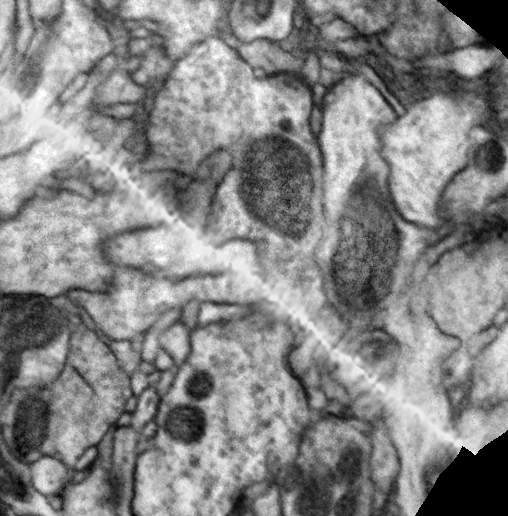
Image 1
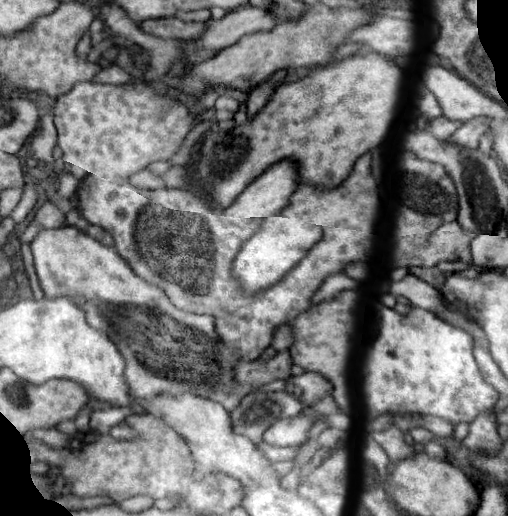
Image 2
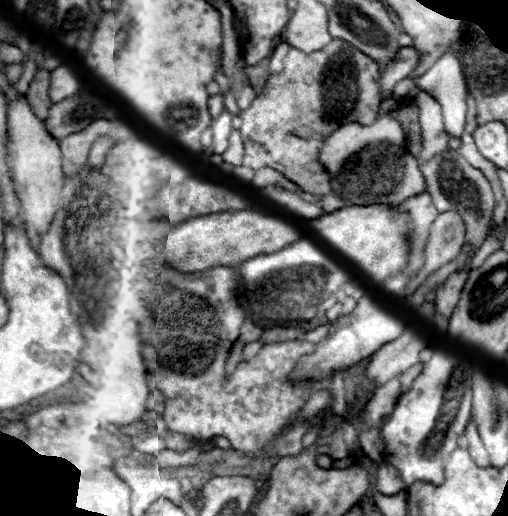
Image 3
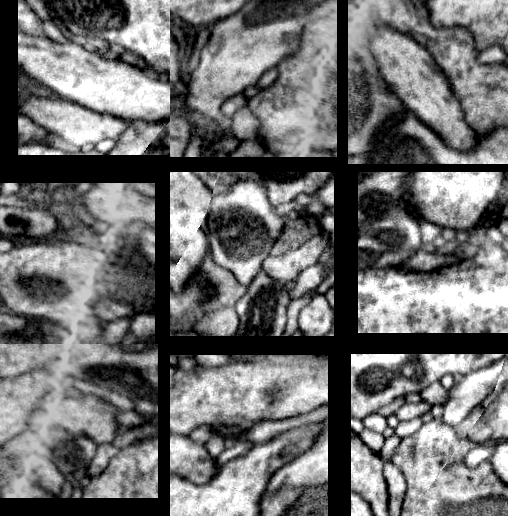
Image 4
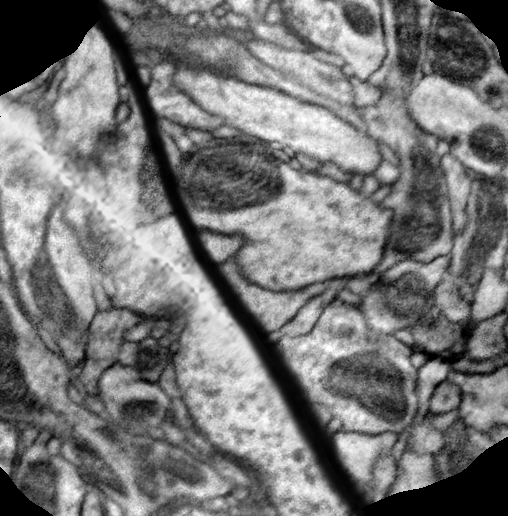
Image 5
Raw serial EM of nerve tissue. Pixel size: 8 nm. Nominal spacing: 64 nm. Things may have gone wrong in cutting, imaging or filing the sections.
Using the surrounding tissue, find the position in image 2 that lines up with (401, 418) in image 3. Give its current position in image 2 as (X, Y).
(150, 5)

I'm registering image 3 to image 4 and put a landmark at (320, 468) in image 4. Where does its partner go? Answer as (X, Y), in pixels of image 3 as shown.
(50, 203)

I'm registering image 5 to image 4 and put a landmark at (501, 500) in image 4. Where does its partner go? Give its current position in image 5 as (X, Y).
(387, 419)

